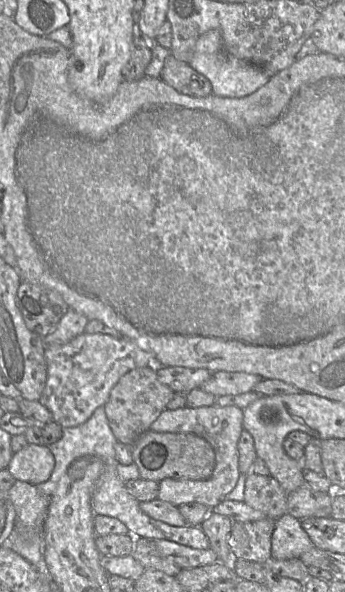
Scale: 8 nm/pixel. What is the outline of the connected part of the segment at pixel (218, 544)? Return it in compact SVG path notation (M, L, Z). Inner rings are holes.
M211 511L200 526L209 539L210 548L217 555L217 562L231 563L232 556L228 537L232 524L233 521L227 516Z

